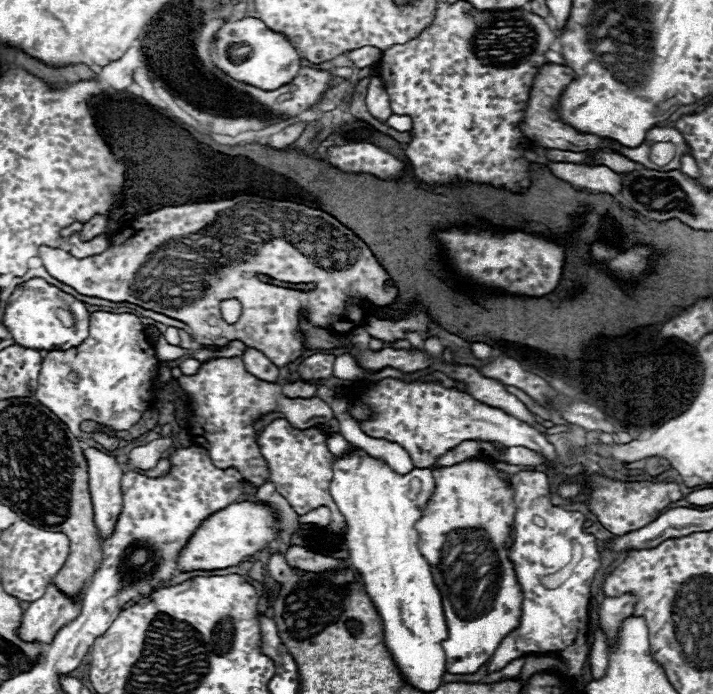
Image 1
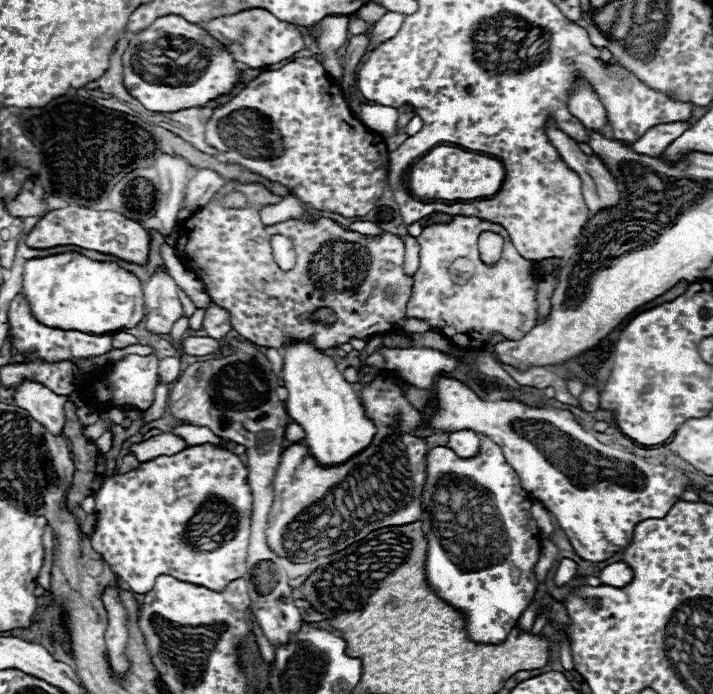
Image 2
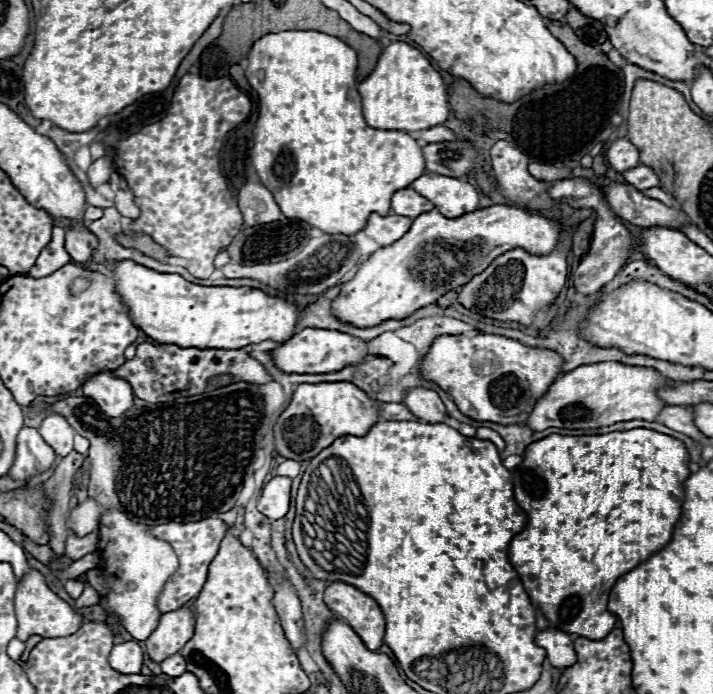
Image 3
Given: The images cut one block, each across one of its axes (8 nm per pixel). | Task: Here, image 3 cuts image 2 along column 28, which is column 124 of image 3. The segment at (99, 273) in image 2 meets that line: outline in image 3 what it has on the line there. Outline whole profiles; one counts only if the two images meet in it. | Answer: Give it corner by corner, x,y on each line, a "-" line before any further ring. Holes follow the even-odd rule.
132,260
112,262
110,278
114,280
116,294
128,308
130,320
160,344
180,344
180,348
244,348
248,344
260,344
274,340
278,344
290,340
298,332
298,322
304,312
296,302
270,296
264,290
248,286
200,286
184,280
180,274
160,274

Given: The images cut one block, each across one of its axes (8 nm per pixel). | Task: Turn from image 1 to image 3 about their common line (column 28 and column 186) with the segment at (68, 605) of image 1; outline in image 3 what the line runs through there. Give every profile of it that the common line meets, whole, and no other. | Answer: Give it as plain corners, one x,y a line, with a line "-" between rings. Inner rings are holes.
182,606
178,610
160,614
156,630
146,640
146,652
154,662
162,662
164,658
176,654
194,632
196,610
192,606

